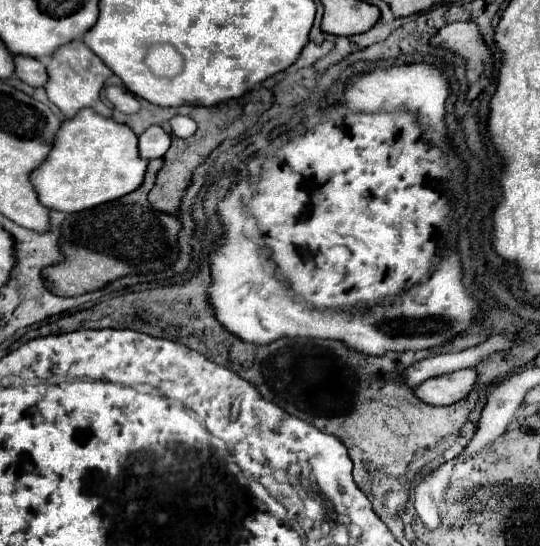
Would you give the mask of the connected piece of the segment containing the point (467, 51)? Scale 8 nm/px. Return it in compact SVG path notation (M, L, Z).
M454 22L440 28L432 38L432 46L442 46L450 52L456 52L466 62L466 78L468 78L468 90L466 100L474 100L492 78L492 58L490 50L482 42L482 36L478 34L478 28L472 22Z

